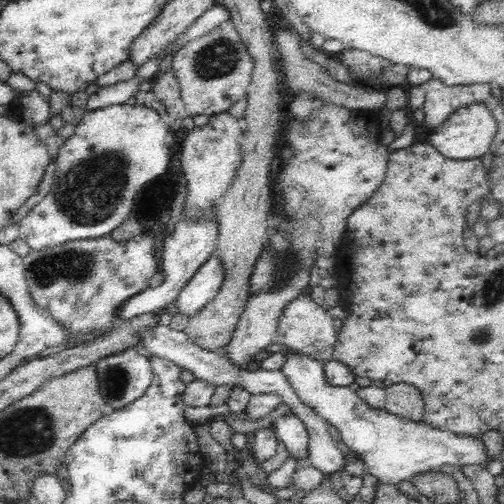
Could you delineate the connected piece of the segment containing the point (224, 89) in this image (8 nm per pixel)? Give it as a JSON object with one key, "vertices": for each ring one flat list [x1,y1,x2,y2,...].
{"vertices":[[228,19,226,22,222,22,220,26,216,26,214,30,210,30,208,34,194,38,192,42,188,42,178,49,173,56,171,68,173,68,173,73,178,79,180,99,185,104,188,114,192,117,197,114,210,116,228,111,232,104,238,102,244,94,247,94,253,62,247,48,240,40,240,33,235,29,234,23]]}

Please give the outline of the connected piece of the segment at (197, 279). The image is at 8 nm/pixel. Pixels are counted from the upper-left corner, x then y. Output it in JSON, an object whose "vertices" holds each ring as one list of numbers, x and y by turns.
{"vertices":[[214,252,205,262,188,285,179,292,176,300,177,313,187,317,196,314,221,290,225,269,220,255]]}

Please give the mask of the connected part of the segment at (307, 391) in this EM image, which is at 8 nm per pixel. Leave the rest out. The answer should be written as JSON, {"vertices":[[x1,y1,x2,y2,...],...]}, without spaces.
{"vertices":[[294,351,285,356,287,358,280,370,294,388,294,393,318,416,339,430,349,450,364,461,365,468,378,481,398,487,397,484,402,480,410,479,418,473,436,471,440,466,480,465,491,460,481,437,438,430,423,420,406,420,385,408,368,406,357,391,352,391,348,386,334,386,326,382,325,361]]}

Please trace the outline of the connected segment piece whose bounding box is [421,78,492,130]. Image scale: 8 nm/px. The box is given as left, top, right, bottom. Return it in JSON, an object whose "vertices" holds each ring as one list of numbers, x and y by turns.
{"vertices":[[436,78,421,85,425,92,422,106,424,122,431,130,436,130,453,112,469,104,492,102,490,84,468,84,466,86,446,86]]}

